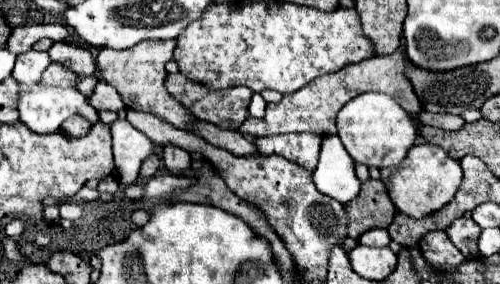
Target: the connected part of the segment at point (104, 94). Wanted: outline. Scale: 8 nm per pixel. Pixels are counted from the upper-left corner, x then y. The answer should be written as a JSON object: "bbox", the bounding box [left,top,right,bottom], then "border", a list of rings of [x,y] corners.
{"bbox":[88,80,126,112],"border":[[[100,80],[94,88],[94,94],[88,98],[88,104],[92,104],[98,112],[102,110],[112,110],[112,112],[122,112],[126,110],[126,106],[122,104],[120,94],[116,92],[116,88],[112,88],[108,82]]]}

